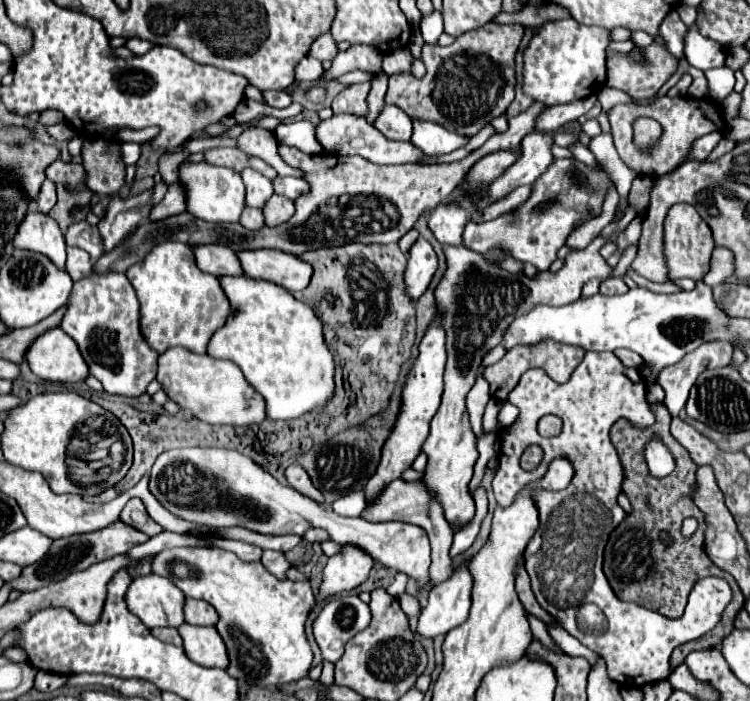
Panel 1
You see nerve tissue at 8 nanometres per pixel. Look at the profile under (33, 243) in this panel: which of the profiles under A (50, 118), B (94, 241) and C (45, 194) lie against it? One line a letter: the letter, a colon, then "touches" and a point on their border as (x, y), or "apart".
A: apart
B: touches (64, 239)
C: touches (39, 210)

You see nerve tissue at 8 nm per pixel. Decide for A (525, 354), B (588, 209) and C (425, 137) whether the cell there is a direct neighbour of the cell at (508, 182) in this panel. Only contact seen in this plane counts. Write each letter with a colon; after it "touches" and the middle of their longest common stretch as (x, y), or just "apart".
A: apart
B: touches (544, 171)
C: apart

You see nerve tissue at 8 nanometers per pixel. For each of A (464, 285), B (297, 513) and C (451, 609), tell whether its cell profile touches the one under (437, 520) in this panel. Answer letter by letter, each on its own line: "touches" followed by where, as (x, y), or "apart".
A: touches (437, 504)
B: touches (410, 524)
C: touches (447, 578)

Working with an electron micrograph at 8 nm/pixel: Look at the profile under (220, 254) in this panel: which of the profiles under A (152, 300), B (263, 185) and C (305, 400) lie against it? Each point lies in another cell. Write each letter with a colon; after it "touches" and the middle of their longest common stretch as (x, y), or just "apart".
A: touches (198, 266)
B: apart
C: touches (230, 274)

